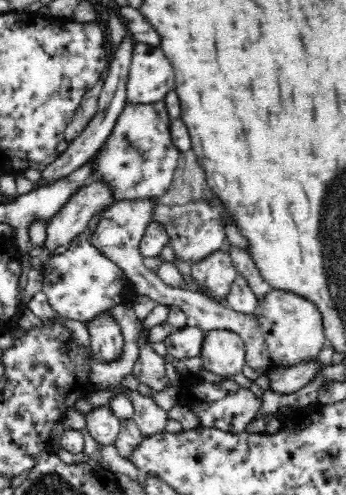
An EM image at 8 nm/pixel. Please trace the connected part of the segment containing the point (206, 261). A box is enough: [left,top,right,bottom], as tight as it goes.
[191,250,236,302]

